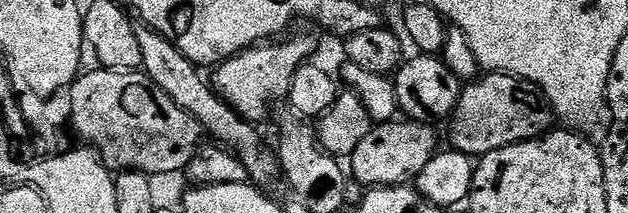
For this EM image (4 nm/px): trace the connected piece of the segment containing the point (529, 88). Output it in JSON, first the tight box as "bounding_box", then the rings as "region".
{"bounding_box":[449,73,556,157],"region":[[[486,73],[463,86],[449,123],[449,146],[465,155],[481,157],[508,145],[538,139],[555,126],[556,116],[535,83],[515,75]]]}

